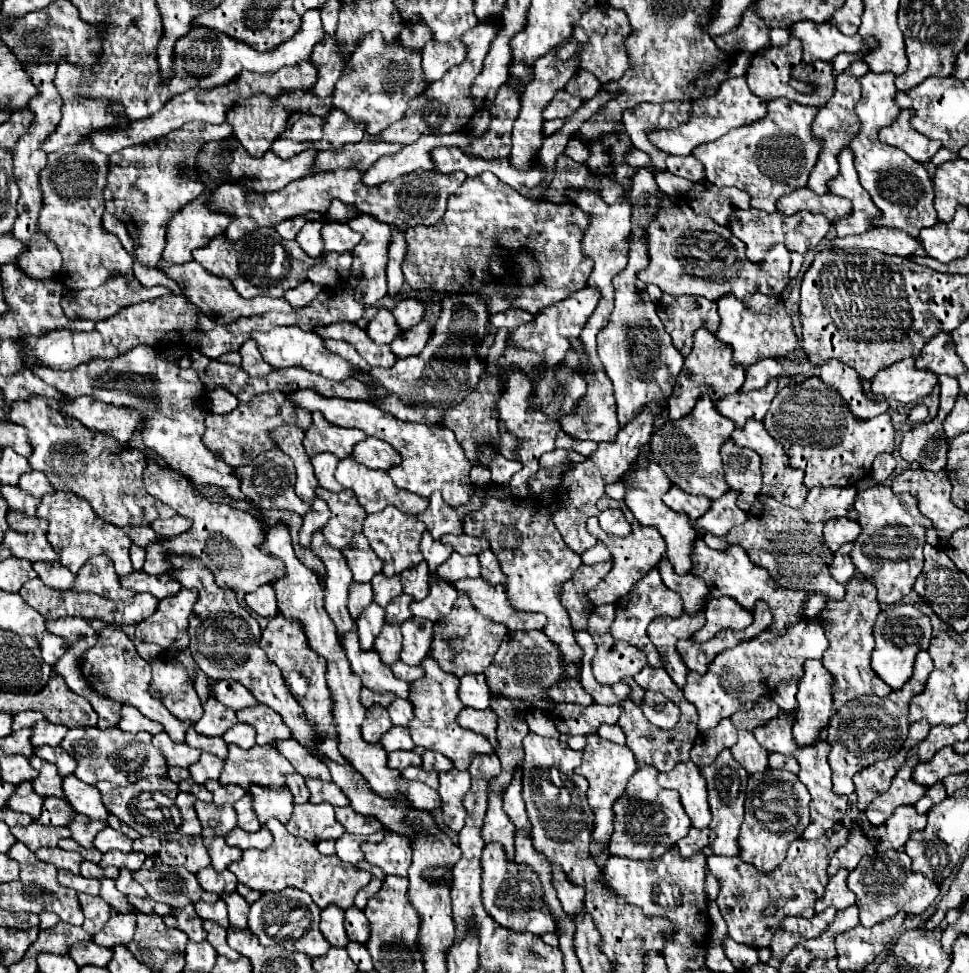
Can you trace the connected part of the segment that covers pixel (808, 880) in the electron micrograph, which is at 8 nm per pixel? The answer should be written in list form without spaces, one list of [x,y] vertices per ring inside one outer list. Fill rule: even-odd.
[[[838,821],[820,839],[814,839],[814,841],[796,839],[790,843],[788,855],[782,861],[782,865],[778,865],[778,869],[770,873],[758,871],[754,865],[744,863],[740,857],[718,857],[718,855],[708,857],[708,869],[720,883],[720,893],[716,897],[716,903],[720,907],[724,921],[728,923],[728,935],[738,943],[762,949],[770,945],[774,931],[784,915],[814,917],[814,903],[818,901],[818,897],[822,897],[828,885],[826,867],[834,851],[846,843],[848,835],[850,835],[850,827]],[[772,901],[780,909],[774,917],[764,917],[762,911]]]

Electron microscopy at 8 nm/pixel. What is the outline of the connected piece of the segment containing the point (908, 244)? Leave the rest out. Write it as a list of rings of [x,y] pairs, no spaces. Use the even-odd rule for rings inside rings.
[[[870,227],[866,233],[860,235],[852,235],[852,237],[836,237],[832,241],[832,249],[876,249],[876,251],[884,251],[888,255],[900,255],[900,257],[908,257],[914,253],[916,249],[916,239],[890,229],[890,227]]]

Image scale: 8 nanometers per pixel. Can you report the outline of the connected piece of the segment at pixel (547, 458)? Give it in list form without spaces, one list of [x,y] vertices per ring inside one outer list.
[[[555,448],[550,453],[544,453],[540,457],[540,467],[550,467],[550,465],[566,465],[568,463],[568,449]]]

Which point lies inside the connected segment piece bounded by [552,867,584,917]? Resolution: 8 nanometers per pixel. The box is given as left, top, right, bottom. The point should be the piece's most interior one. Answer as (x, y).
(570, 895)

